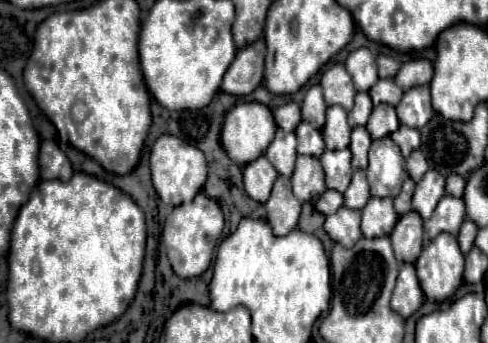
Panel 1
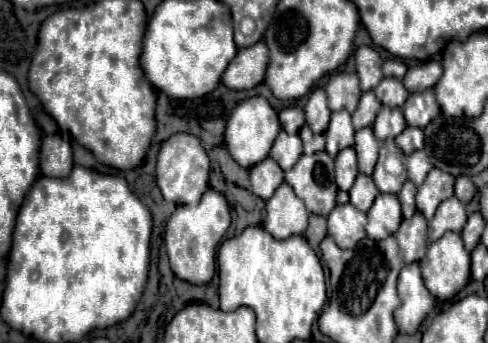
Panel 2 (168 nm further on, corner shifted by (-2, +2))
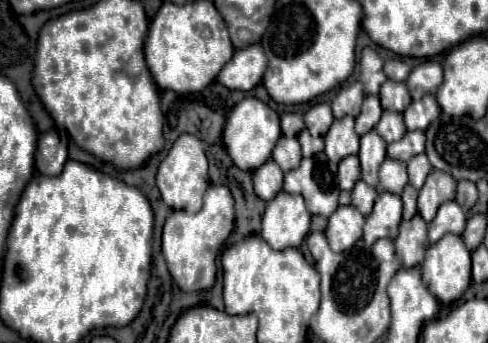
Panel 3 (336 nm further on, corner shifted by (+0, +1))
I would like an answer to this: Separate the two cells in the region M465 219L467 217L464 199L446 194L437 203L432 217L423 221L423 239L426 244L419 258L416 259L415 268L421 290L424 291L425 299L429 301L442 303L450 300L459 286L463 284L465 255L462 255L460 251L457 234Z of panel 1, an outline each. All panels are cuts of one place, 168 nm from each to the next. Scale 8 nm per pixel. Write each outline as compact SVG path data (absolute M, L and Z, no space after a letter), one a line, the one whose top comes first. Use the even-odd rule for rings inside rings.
M450 194L444 195L433 210L432 217L423 221L424 242L432 241L440 233L457 237L465 219L467 217L464 199L455 198Z
M440 233L426 242L415 268L425 299L436 303L450 300L463 284L465 270L465 255L460 251L457 237Z

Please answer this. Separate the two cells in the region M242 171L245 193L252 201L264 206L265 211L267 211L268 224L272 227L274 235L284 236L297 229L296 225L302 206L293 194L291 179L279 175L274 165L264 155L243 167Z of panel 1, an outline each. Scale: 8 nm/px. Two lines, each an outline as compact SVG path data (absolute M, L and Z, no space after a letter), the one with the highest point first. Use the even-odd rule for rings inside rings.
M264 155L243 167L242 171L243 185L247 197L255 203L264 205L272 192L274 181L279 177L279 172Z
M279 175L263 206L275 236L284 236L297 229L302 206L293 194L291 179Z

